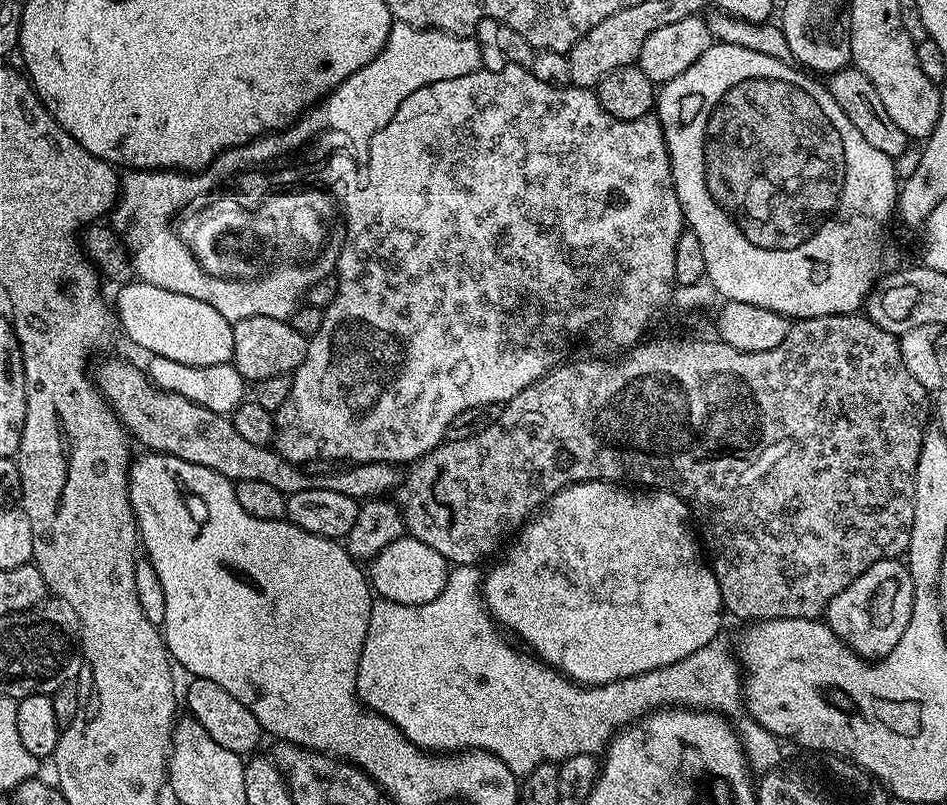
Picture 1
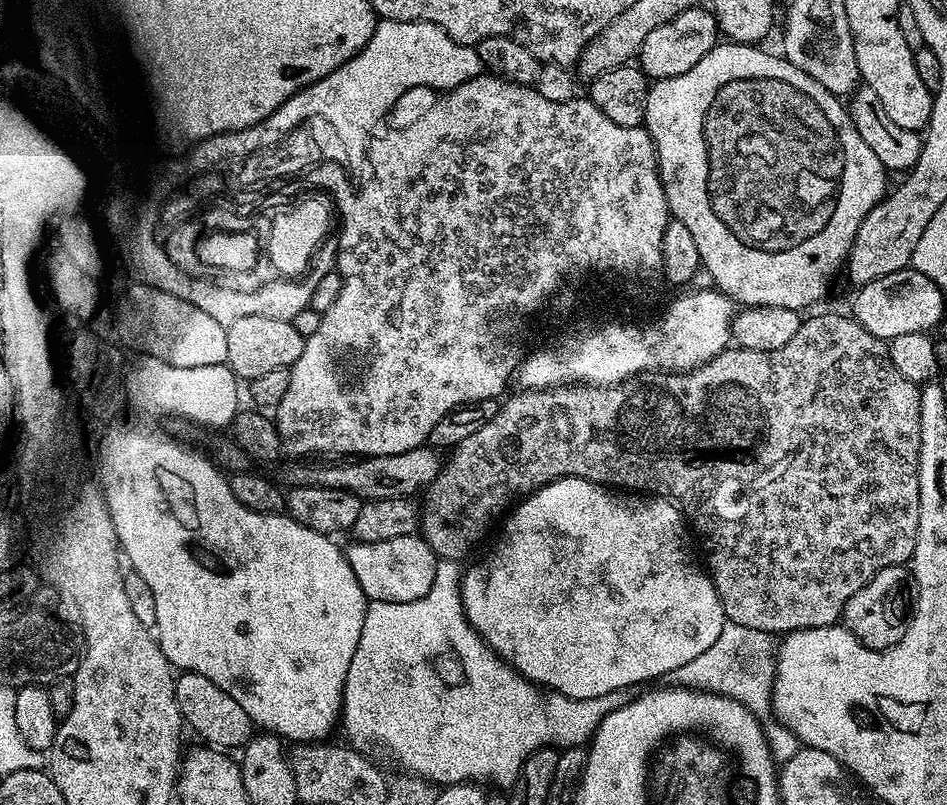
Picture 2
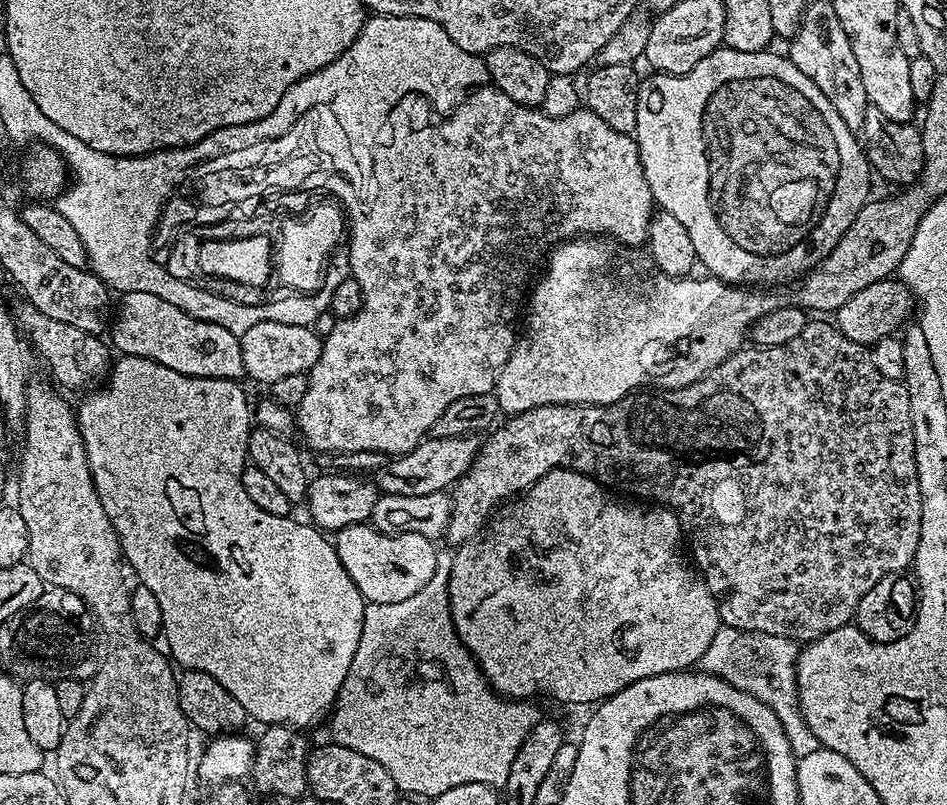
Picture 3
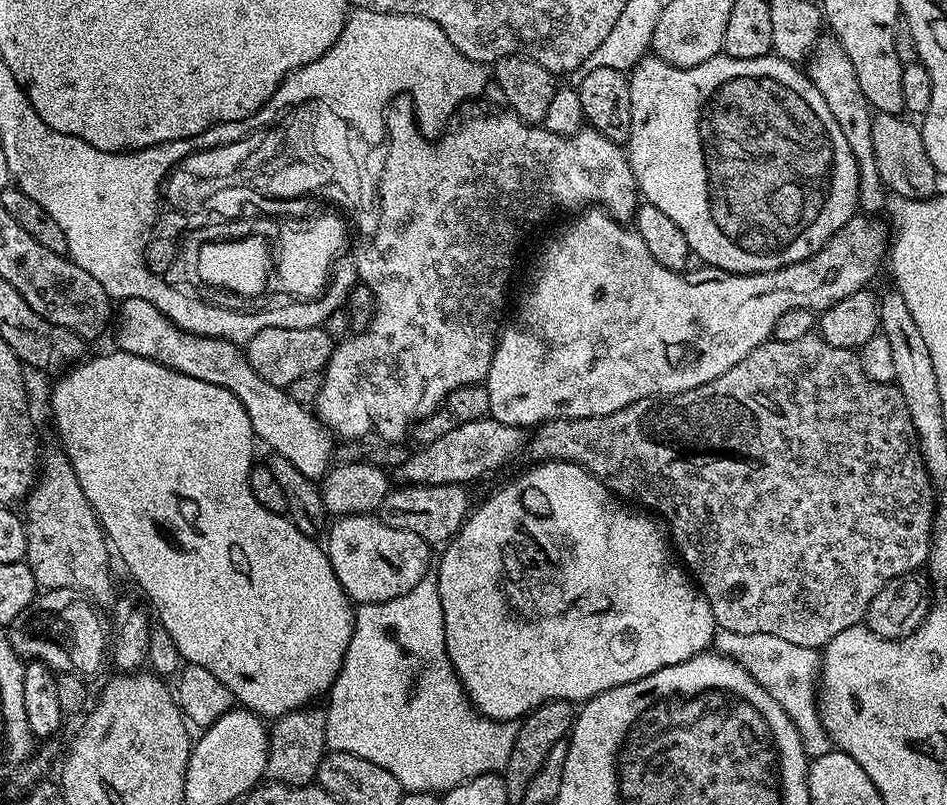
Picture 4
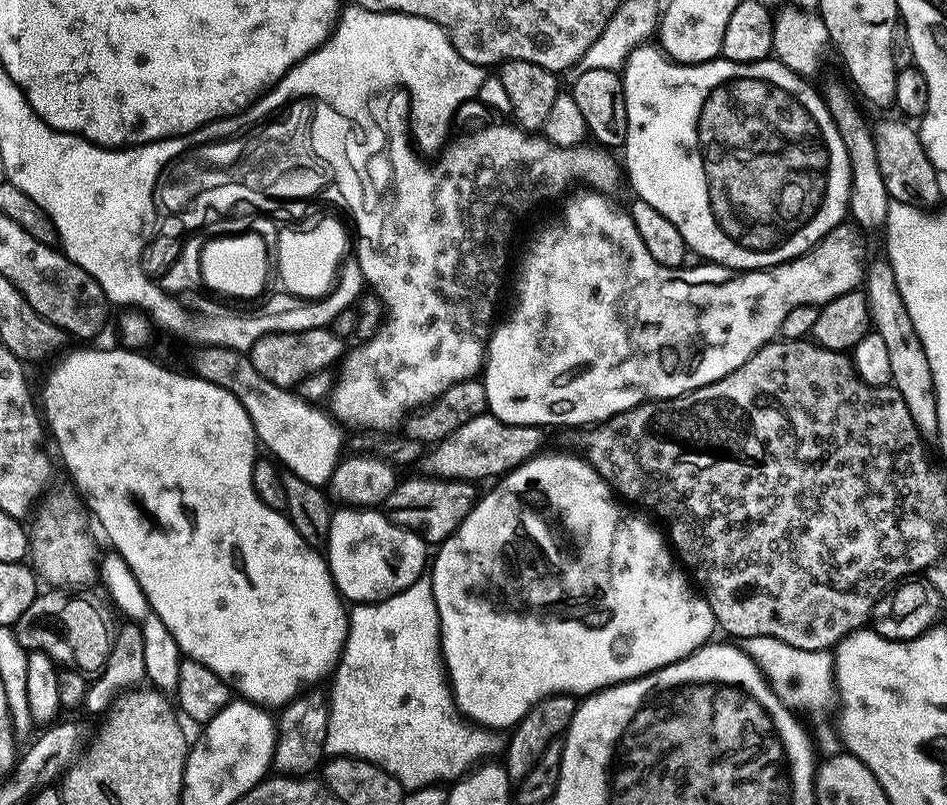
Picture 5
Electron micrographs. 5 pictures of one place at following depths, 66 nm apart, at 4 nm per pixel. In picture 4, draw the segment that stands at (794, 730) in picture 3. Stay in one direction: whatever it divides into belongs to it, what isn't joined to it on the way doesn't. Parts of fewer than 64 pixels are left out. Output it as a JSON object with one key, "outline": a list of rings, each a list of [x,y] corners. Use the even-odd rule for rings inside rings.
{"outline":[[[725,628],[719,629],[714,637],[714,648],[721,656],[727,656],[741,664],[756,681],[763,686],[786,710],[790,722],[796,724],[804,752],[812,760],[833,751],[834,745],[828,732],[820,725],[818,709],[818,669],[822,656],[817,649],[794,646],[786,638],[774,638],[774,634],[734,634]]]}

